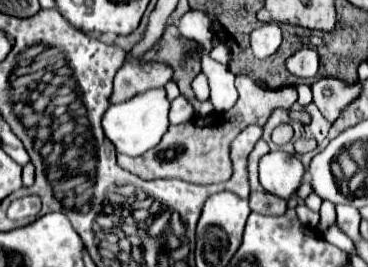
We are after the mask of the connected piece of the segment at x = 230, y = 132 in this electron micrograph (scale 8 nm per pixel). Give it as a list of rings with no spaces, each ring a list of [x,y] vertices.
[[[236,76],[236,88],[238,88],[238,100],[236,104],[228,110],[228,112],[212,112],[210,116],[204,118],[192,118],[184,124],[170,124],[168,132],[164,134],[164,140],[148,150],[144,156],[124,156],[118,154],[118,164],[144,178],[144,180],[156,180],[156,178],[180,178],[180,180],[188,180],[194,184],[212,184],[212,182],[224,182],[230,178],[230,158],[228,158],[228,150],[230,150],[230,142],[248,126],[248,124],[256,124],[256,126],[264,126],[264,122],[268,120],[272,108],[282,106],[288,111],[291,120],[308,123],[310,117],[306,110],[292,111],[291,107],[297,101],[297,91],[294,86],[288,88],[280,88],[279,90],[266,90],[260,88],[256,82],[252,82],[248,76]]]

